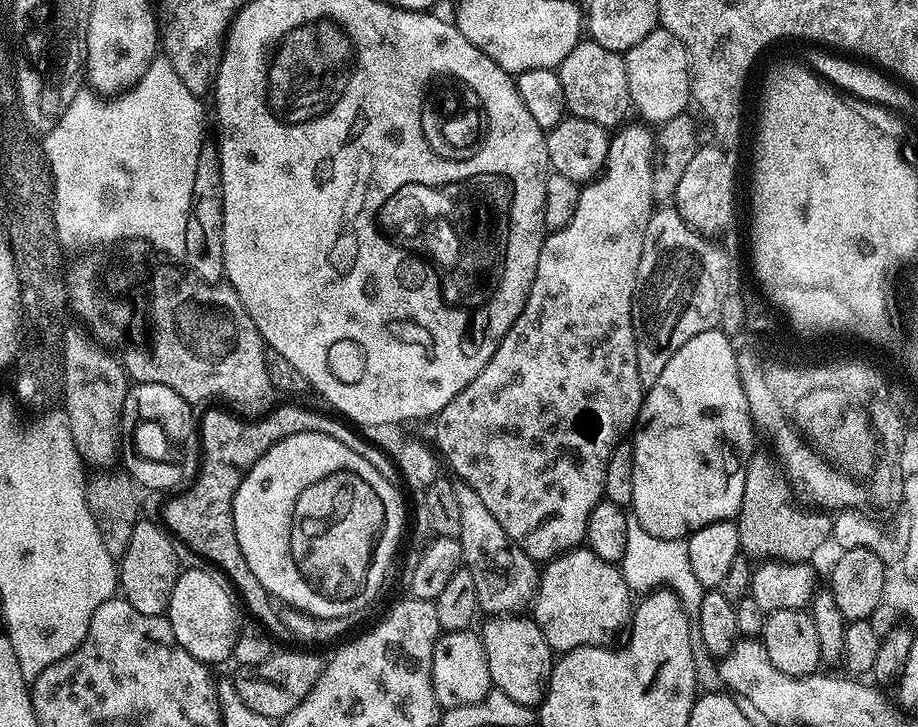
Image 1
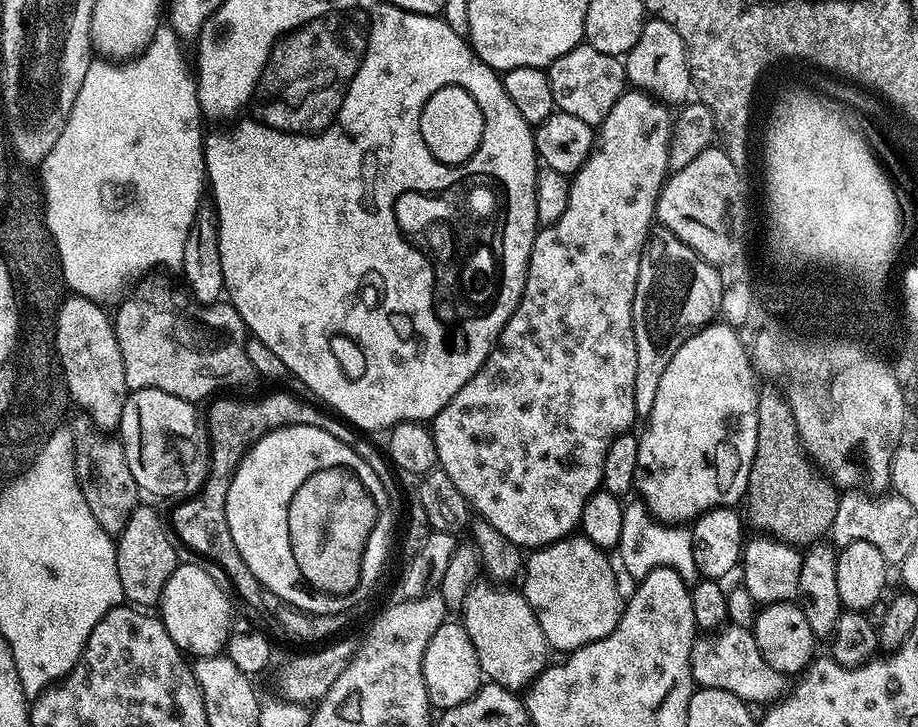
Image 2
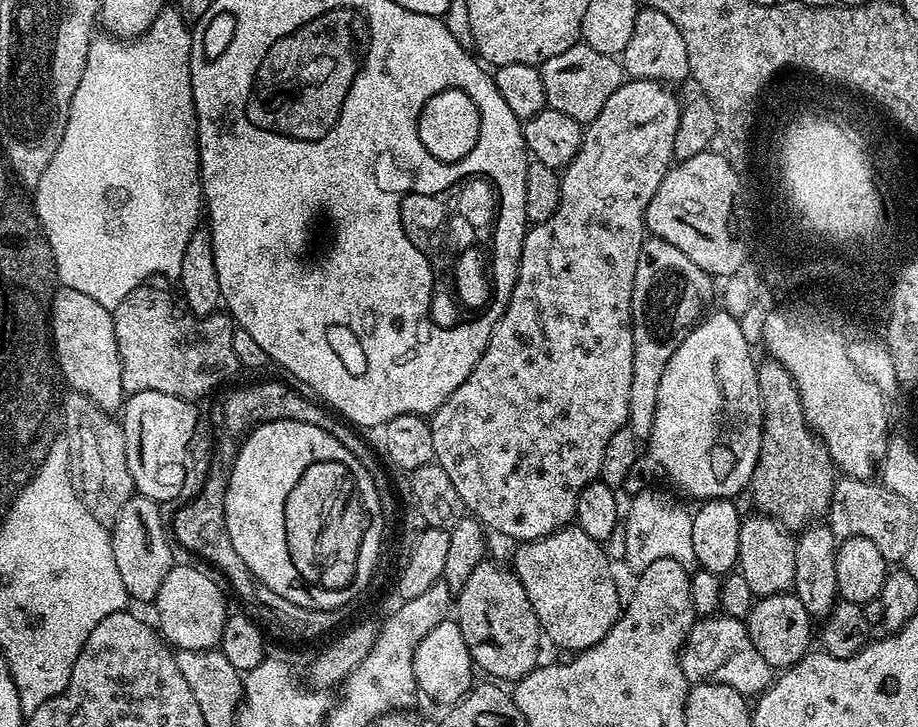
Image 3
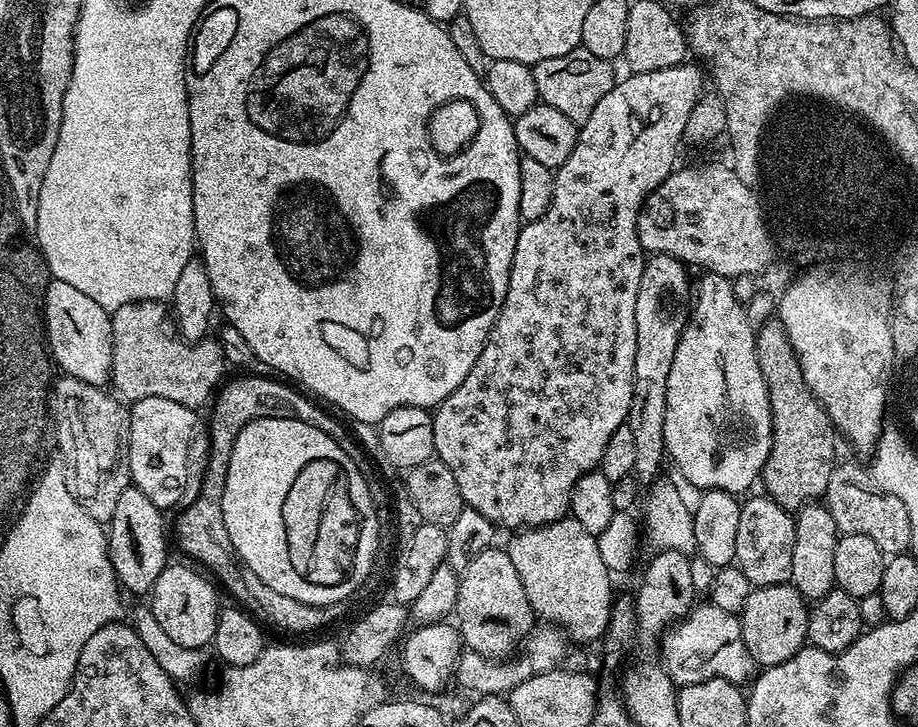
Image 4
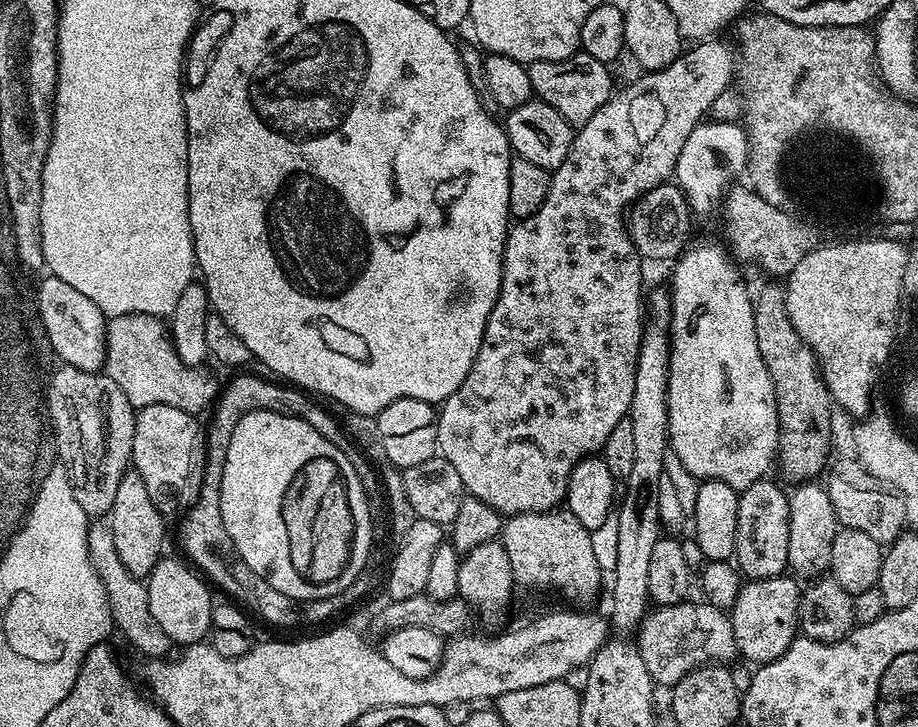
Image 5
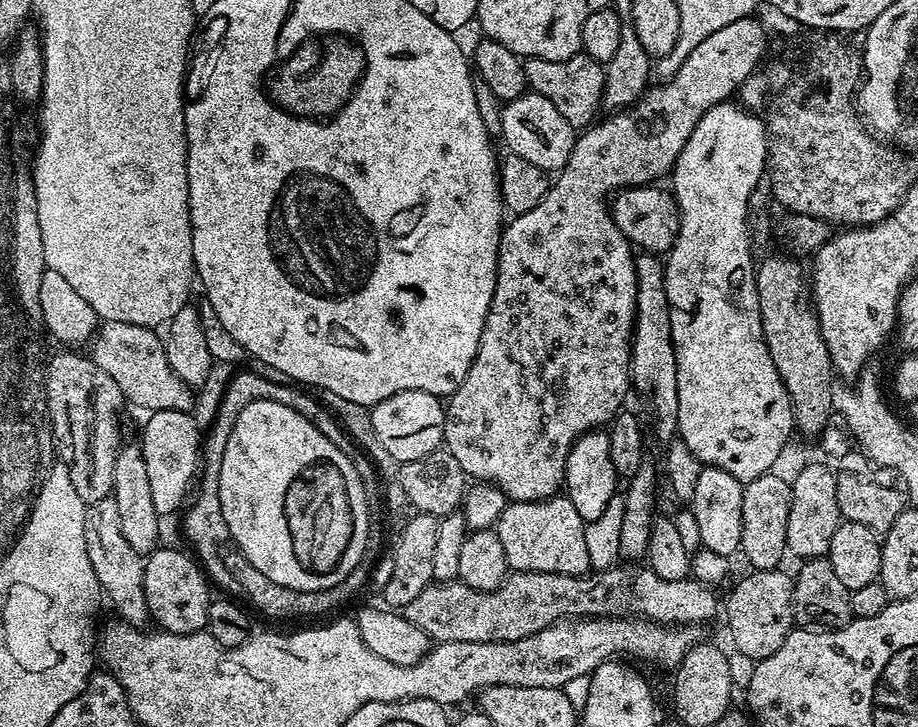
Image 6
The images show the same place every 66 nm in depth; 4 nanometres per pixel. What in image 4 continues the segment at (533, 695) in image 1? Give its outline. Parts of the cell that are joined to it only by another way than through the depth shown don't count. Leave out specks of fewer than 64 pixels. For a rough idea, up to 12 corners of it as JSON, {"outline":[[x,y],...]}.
{"outline":[[503,547],[460,573],[463,647],[511,656],[538,617]]}

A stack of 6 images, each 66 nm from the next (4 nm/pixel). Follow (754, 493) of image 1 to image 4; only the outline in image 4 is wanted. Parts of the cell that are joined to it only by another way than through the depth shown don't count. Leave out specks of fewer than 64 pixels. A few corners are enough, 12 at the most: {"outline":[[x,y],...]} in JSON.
{"outline":[[779,319],[755,329],[772,445],[763,491],[799,510],[838,466],[832,419]]}

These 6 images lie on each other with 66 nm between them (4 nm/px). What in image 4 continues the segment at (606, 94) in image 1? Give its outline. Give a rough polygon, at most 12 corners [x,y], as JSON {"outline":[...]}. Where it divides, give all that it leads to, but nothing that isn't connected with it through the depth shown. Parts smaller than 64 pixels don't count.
{"outline":[[583,47],[532,65],[539,103],[582,125],[616,84]]}

